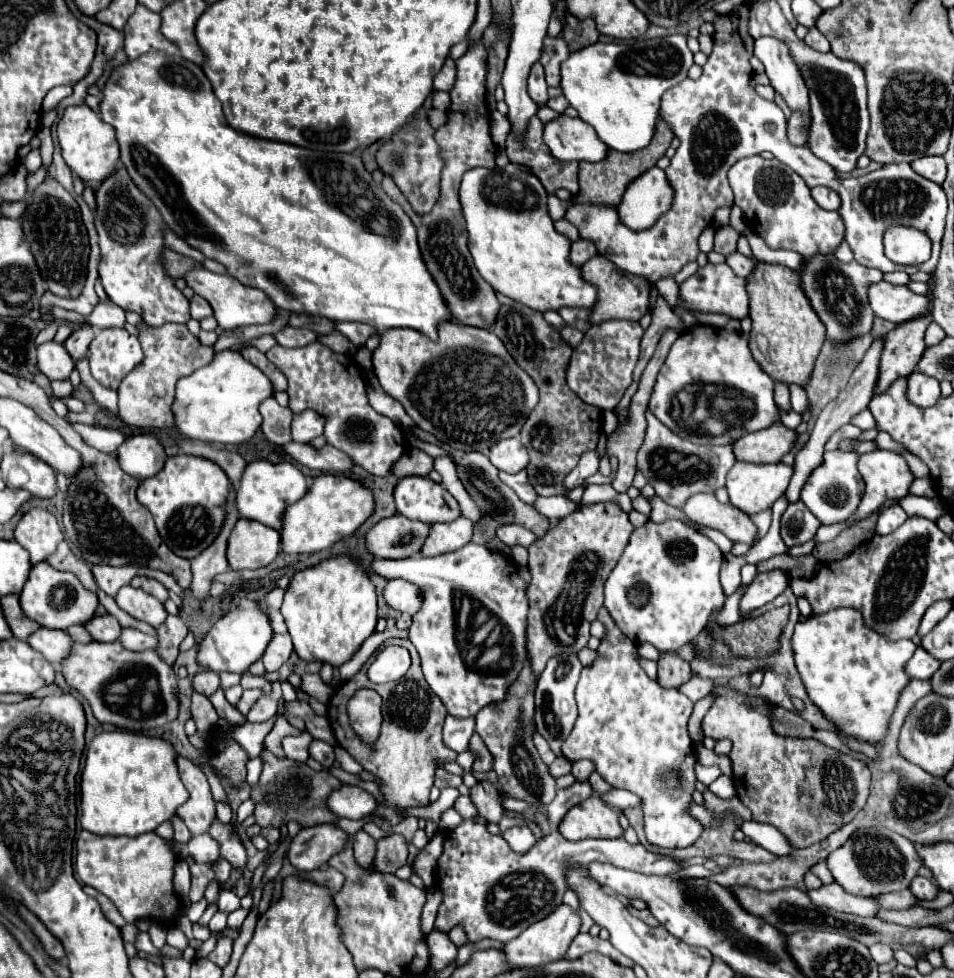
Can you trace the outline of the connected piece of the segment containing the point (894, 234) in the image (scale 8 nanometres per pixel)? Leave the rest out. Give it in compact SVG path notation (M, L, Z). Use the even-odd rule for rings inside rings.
M904 225L888 229L884 235L886 255L900 265L920 265L928 261L932 243L918 229L908 229Z

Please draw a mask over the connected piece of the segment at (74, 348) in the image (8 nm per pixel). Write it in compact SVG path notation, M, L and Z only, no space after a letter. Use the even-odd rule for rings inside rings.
M82 325L80 329L76 329L66 341L64 341L64 349L68 351L68 355L78 361L82 357L88 355L88 345L94 339L94 331L90 325Z

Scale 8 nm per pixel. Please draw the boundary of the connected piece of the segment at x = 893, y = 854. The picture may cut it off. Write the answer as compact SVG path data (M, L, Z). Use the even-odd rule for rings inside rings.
M860 827L852 837L826 859L834 881L846 891L860 897L874 897L876 893L890 893L898 889L890 887L910 887L912 879L920 869L920 857L906 837L890 831L886 827Z

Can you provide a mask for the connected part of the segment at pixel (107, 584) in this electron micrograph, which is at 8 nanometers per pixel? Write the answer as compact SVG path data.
M94 565L92 567L96 585L106 591L110 597L116 597L118 589L128 585L132 581L132 577L140 575L140 569L136 567L110 567L110 565Z

